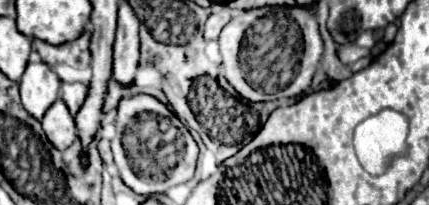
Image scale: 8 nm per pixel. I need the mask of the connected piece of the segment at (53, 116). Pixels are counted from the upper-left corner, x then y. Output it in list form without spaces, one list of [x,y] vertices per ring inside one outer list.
[[[56,100],[56,104],[48,108],[48,112],[42,116],[40,122],[48,140],[58,150],[66,150],[78,136],[74,116],[68,112],[68,108],[64,108],[64,100]]]

